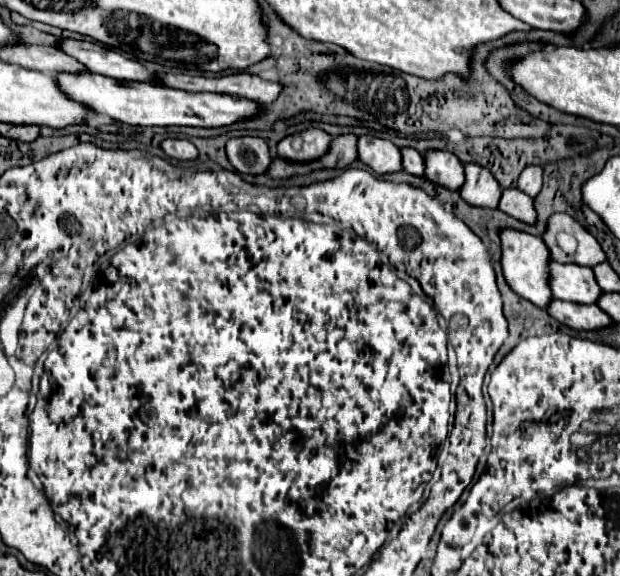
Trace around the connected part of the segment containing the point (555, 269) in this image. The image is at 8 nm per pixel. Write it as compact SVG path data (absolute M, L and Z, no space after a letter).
M549 261L549 287L555 299L571 303L595 303L601 289L589 267Z

